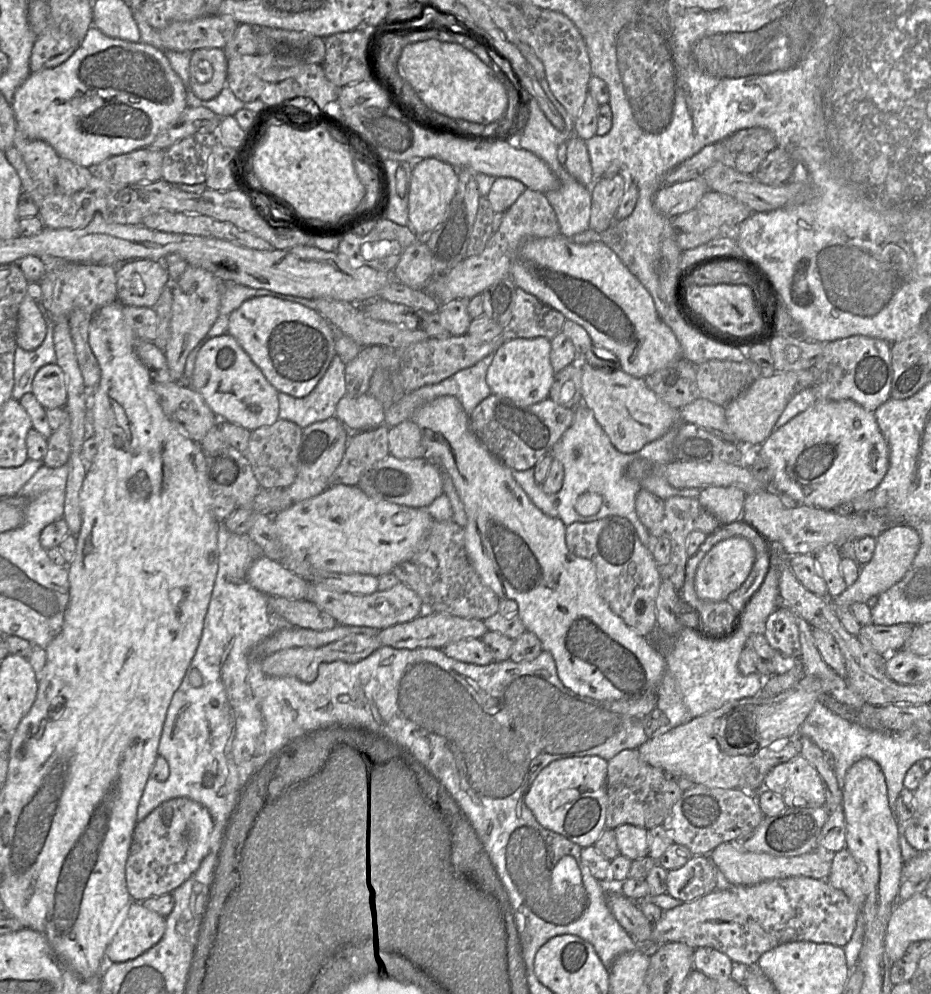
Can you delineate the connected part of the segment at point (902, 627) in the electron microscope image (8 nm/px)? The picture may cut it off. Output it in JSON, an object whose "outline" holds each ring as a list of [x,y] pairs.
{"outline":[[[900,623],[894,625],[864,625],[856,636],[859,641],[875,651],[889,655],[903,648],[915,625]]]}

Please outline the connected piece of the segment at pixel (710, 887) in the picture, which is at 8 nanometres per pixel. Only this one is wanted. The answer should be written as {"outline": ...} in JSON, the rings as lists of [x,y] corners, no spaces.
{"outline":[[[694,855],[680,868],[668,870],[666,893],[681,902],[691,902],[716,889],[716,872],[709,855]]]}

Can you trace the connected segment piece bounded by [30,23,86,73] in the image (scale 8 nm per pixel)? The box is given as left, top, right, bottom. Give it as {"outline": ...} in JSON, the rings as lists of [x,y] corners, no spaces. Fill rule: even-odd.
{"outline":[[[49,23],[35,41],[30,58],[30,73],[53,68],[67,61],[80,47],[85,36],[81,38]]]}

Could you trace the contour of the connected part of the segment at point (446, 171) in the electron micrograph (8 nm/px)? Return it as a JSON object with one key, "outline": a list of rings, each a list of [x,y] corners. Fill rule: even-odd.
{"outline":[[[425,158],[411,163],[413,163],[413,170],[408,202],[408,228],[420,238],[425,238],[445,218],[448,206],[457,188],[458,170],[435,158]]]}

